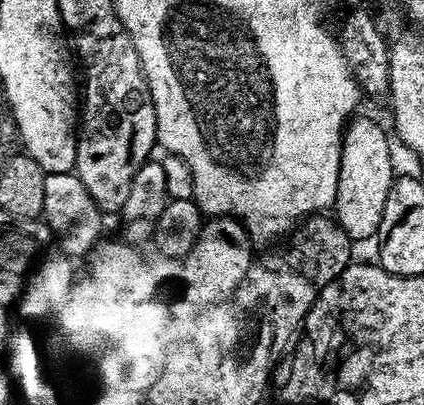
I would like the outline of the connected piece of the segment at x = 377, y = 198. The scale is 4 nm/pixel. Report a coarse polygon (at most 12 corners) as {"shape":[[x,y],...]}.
{"shape":[[375,120],[346,125],[333,205],[352,241],[383,226],[391,144]]}

